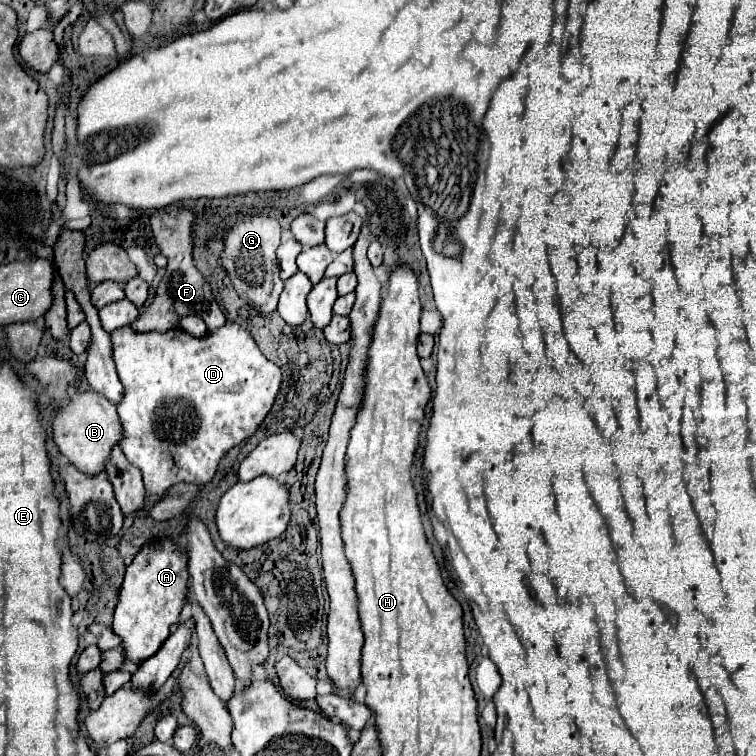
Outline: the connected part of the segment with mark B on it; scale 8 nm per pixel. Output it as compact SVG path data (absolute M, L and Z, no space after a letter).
M70 392L70 402L60 408L58 416L54 418L54 442L58 444L60 452L88 476L100 474L106 470L106 462L112 456L112 448L120 444L124 438L122 424L116 414L116 406L108 402L104 396L96 392Z

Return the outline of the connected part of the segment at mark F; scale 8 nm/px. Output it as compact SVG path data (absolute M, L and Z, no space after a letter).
M180 208L174 216L168 214L166 210L154 212L150 216L152 222L152 232L156 238L156 244L160 248L160 252L168 258L168 268L166 274L156 290L156 298L152 302L152 306L132 324L134 332L166 332L170 328L176 328L180 314L192 314L198 316L206 322L208 330L216 330L220 326L224 326L226 318L210 290L210 284L204 280L204 276L200 274L200 270L194 266L194 258L192 258L192 226L194 226L194 212L188 208Z

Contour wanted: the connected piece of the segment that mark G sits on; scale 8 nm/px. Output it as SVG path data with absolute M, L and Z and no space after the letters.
M242 216L224 238L224 252L220 262L228 272L238 296L258 312L274 312L284 282L278 276L276 248L280 246L280 224L266 216Z

